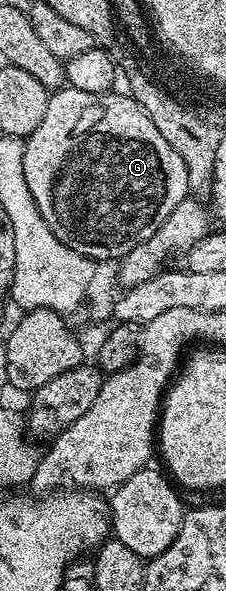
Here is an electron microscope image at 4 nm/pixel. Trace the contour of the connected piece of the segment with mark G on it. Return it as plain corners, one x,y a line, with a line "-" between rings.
71,86
57,89
51,95
48,110
44,110
44,118
40,121
40,126
36,126
36,130
32,130
32,134
25,137
24,141
23,178
27,182
28,190
31,192
44,222
47,223
52,234
60,242
68,245
77,254
87,256
88,259
95,262
102,260
121,261
123,256
128,255
136,246
140,246
140,242
152,238
152,234
156,234
156,230
160,230
160,226
164,226
168,214
172,214
172,210
176,210
176,206
180,206
180,202
187,199
190,192
188,166
184,164
184,159
180,158
180,154
168,142
168,138
164,138
164,134
160,134
160,130
149,112
143,110
129,94
122,93
121,96
118,90
106,93
88,93

